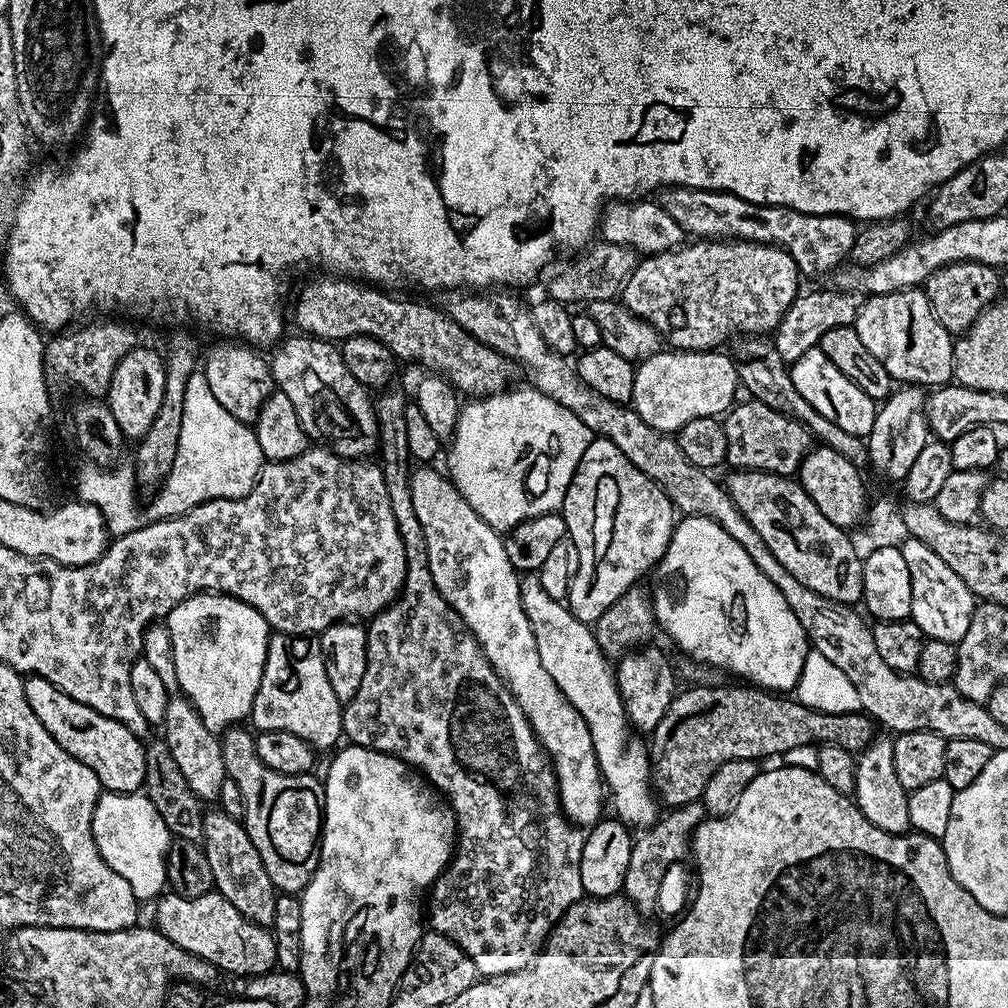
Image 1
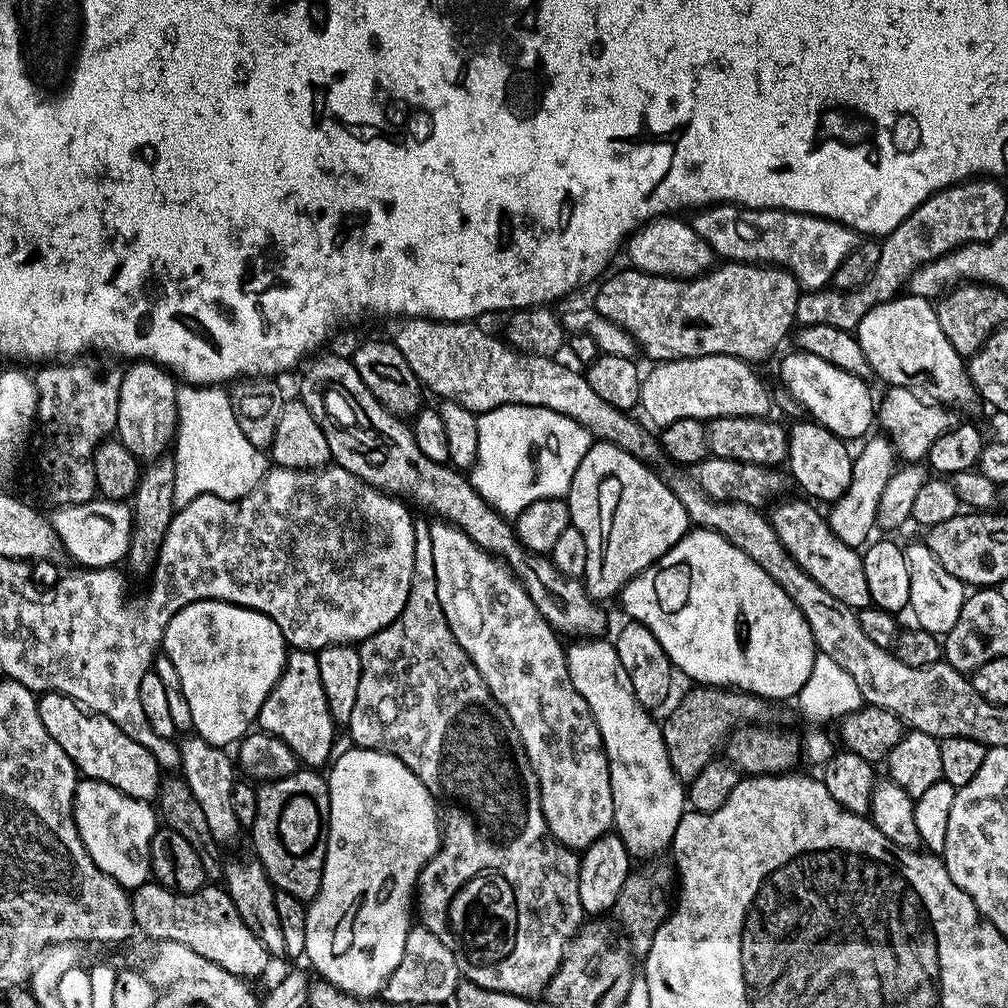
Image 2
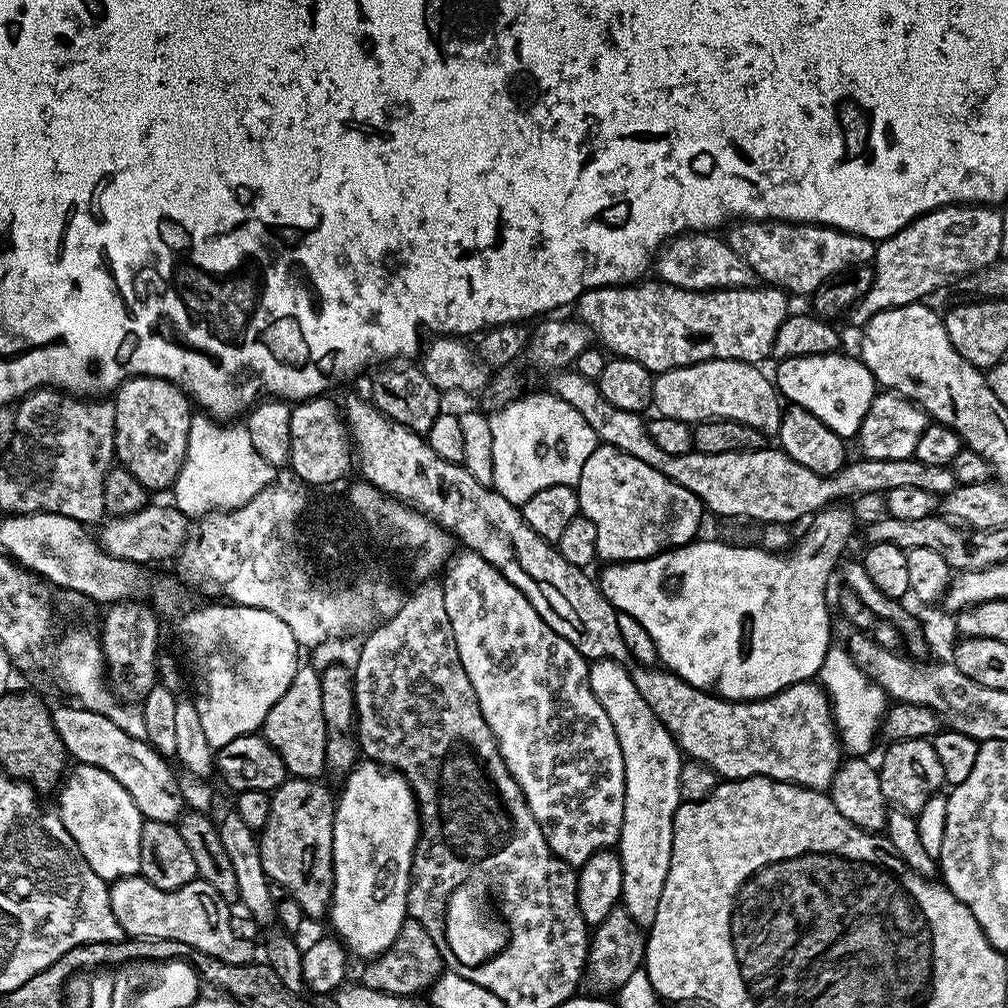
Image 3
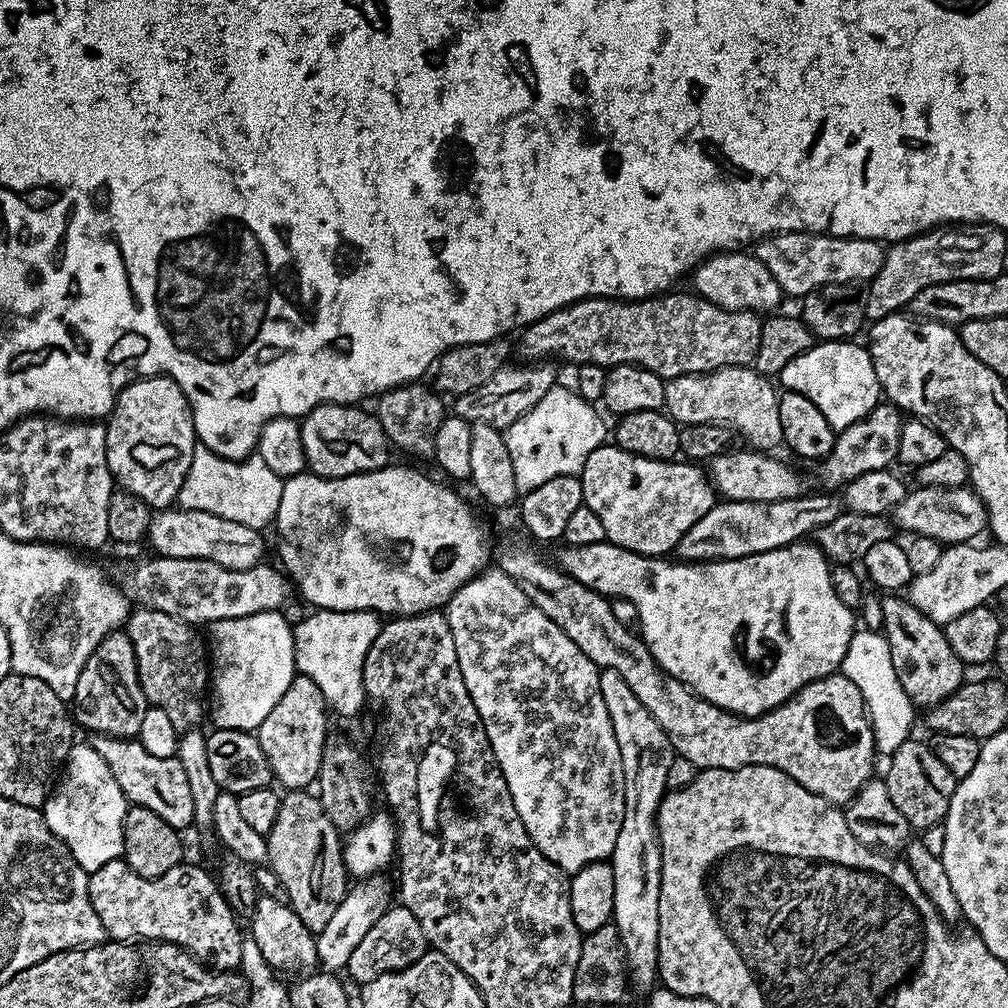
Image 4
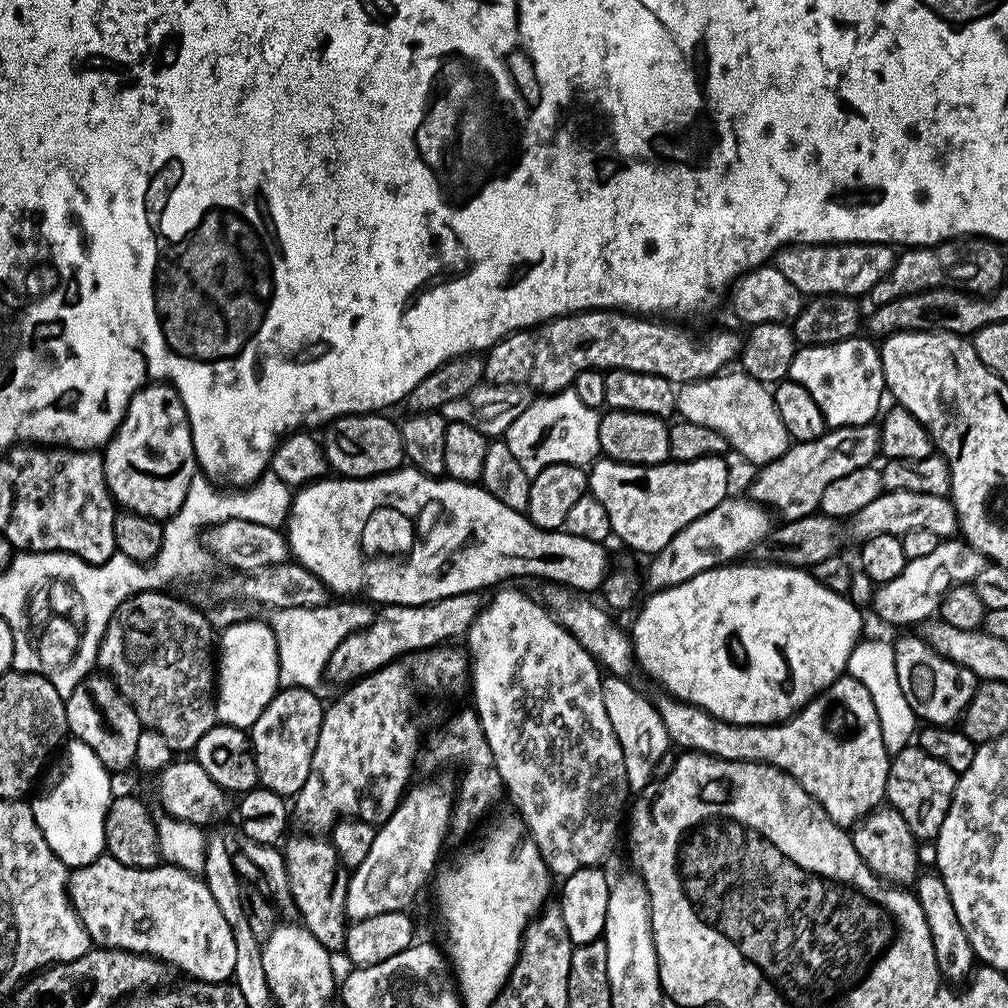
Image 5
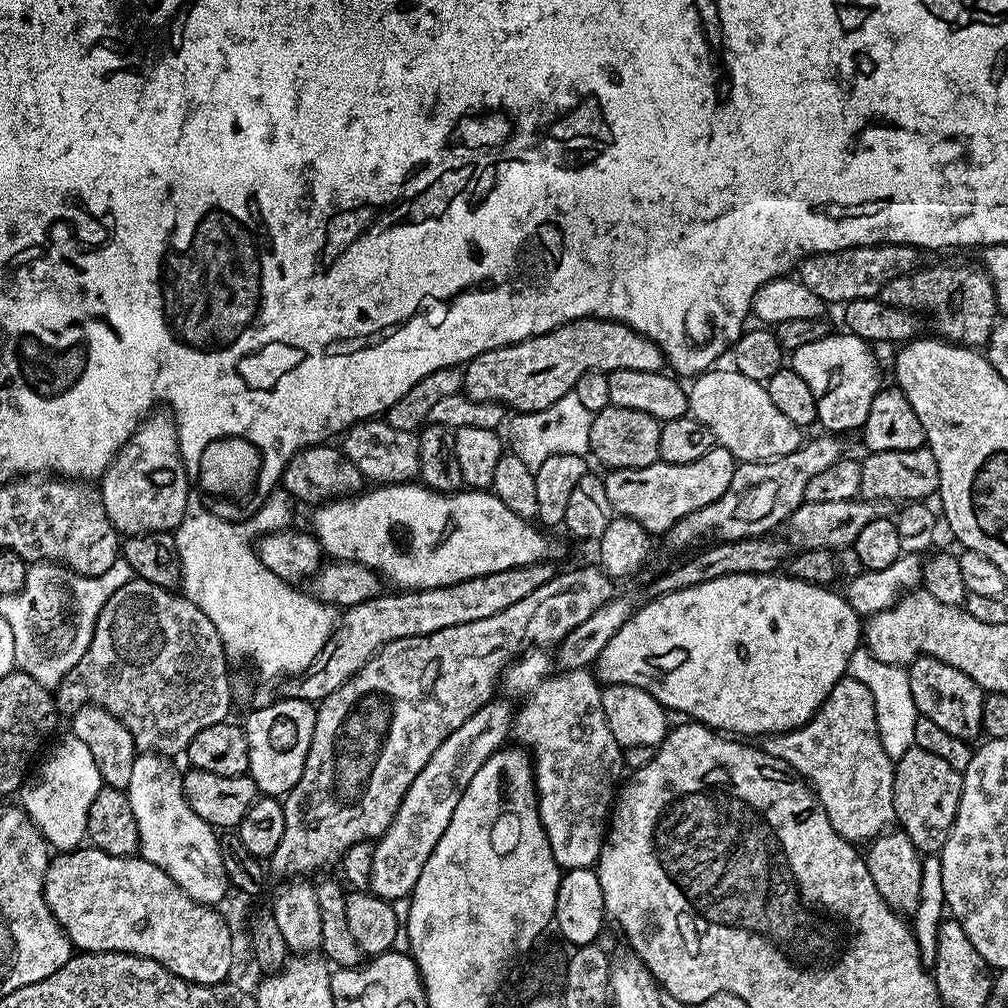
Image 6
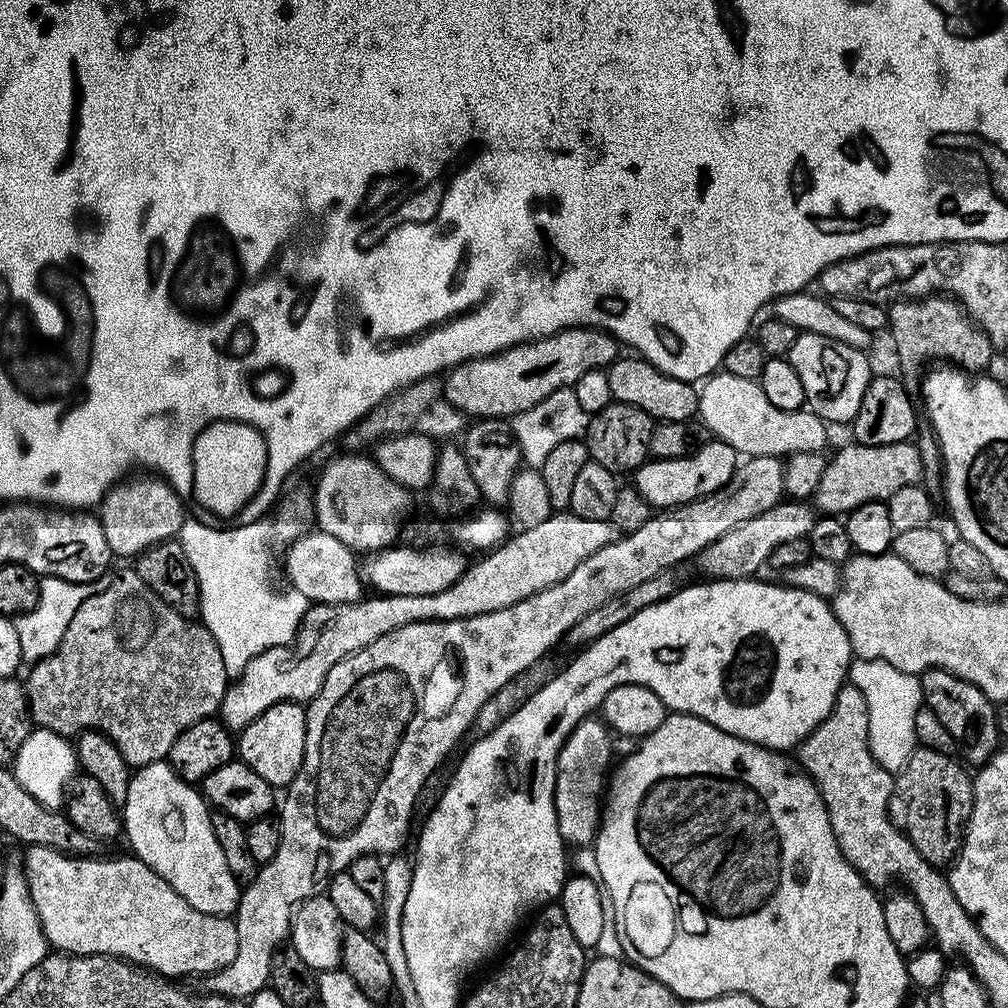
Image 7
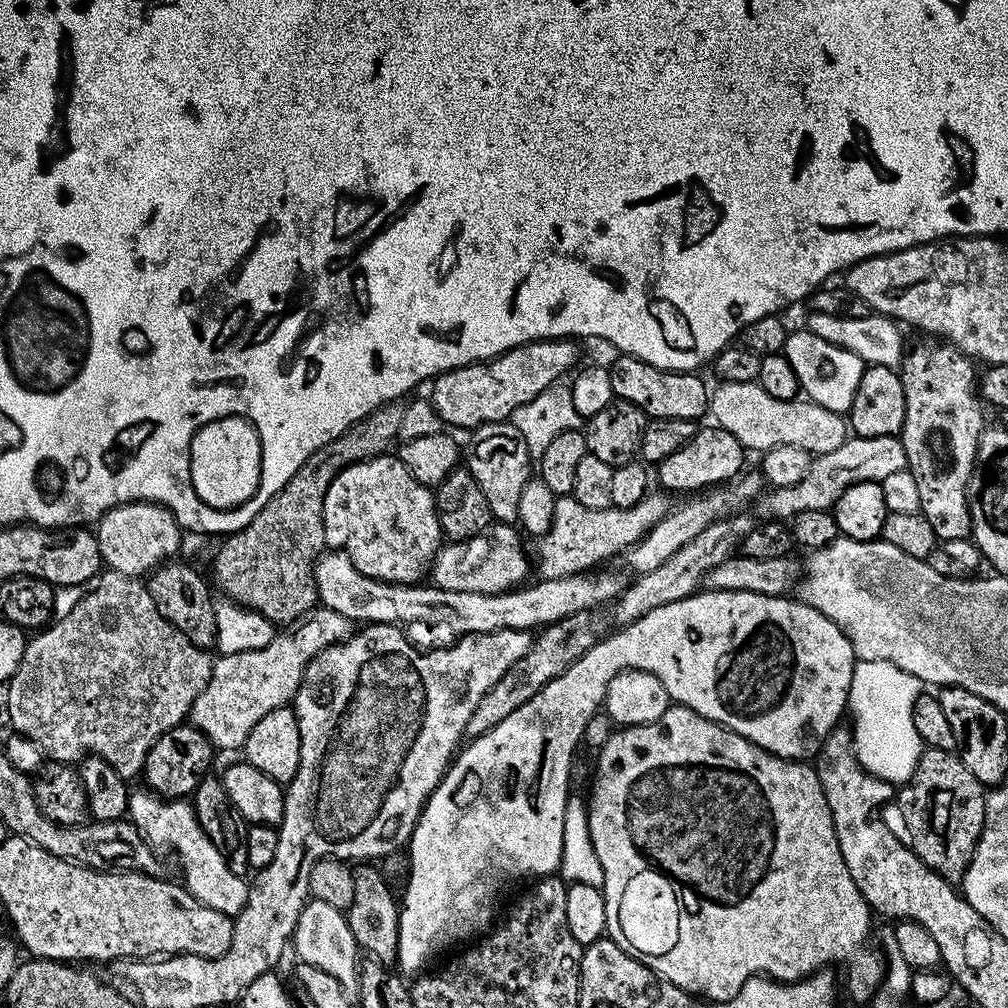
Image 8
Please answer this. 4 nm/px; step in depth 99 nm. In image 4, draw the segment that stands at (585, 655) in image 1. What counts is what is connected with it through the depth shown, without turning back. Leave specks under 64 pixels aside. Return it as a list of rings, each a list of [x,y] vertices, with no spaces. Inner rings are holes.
[[[605,668],[601,671],[600,689],[602,702],[606,702],[606,710],[610,710],[614,738],[618,738],[618,750],[622,754],[626,798],[622,830],[618,830],[618,842],[614,842],[610,857],[614,870],[612,920],[624,947],[624,962],[631,983],[635,987],[637,984],[640,988],[651,989],[658,980],[658,898],[662,874],[660,839],[656,837],[656,811],[669,791],[666,774],[670,774],[674,753],[662,726],[650,718],[650,710],[638,702],[634,690],[630,690],[630,686],[626,686],[614,670]]]

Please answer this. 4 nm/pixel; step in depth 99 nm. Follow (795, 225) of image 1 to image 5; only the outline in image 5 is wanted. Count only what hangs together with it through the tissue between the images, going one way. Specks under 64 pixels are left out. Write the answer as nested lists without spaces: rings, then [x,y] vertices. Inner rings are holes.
[[[789,244],[774,257],[774,267],[782,270],[805,297],[850,296],[867,297],[872,287],[894,266],[898,252],[890,244]]]

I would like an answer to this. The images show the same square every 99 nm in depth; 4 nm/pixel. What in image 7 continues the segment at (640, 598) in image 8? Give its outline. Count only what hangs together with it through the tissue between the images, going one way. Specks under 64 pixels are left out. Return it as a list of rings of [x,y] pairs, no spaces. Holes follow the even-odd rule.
[[[781,502],[770,510],[742,522],[742,526],[736,526],[722,538],[718,538],[710,546],[706,546],[700,552],[698,563],[705,572],[705,577],[719,578],[721,580],[742,580],[752,578],[763,564],[771,561],[774,550],[782,546],[782,542],[794,542],[803,540],[809,535],[812,524],[818,519],[817,513],[804,502]]]

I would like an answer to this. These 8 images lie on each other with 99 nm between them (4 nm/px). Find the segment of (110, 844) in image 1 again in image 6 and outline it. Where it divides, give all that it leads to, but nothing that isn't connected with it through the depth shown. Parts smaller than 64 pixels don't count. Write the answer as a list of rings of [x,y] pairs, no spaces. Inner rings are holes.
[[[65,734],[60,745],[48,756],[36,780],[29,779],[19,793],[19,803],[24,812],[49,845],[57,853],[71,852],[85,843],[88,835],[88,815],[94,798],[102,786],[96,759],[90,755],[86,742],[74,735]]]

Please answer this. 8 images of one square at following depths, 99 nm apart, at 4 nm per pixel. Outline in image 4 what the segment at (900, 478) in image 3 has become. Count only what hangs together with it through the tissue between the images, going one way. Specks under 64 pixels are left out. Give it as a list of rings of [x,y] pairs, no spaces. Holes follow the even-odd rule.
[[[725,450],[707,465],[706,471],[711,479],[713,488],[724,500],[738,502],[778,502],[780,499],[797,499],[805,495],[804,480],[784,460],[779,460],[776,454],[769,454],[764,450],[747,450],[748,452],[732,452]]]

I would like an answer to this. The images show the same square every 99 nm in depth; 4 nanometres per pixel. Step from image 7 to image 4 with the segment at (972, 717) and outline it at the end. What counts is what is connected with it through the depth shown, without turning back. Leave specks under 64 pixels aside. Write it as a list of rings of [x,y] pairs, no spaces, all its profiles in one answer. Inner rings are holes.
[[[885,595],[881,606],[884,615],[882,631],[890,646],[890,662],[894,662],[894,674],[898,674],[898,682],[902,682],[902,690],[906,690],[913,705],[927,710],[953,696],[965,683],[966,665],[954,650],[950,650],[943,627],[926,618],[922,610],[915,608],[903,595]]]

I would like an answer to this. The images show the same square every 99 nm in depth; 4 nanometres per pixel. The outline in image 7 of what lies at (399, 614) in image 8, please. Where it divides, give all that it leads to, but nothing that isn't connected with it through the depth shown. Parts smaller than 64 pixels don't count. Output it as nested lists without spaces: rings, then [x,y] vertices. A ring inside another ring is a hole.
[[[309,530],[287,545],[284,570],[291,587],[312,604],[354,604],[365,595],[366,585],[358,567],[357,553],[347,548],[334,534]]]

